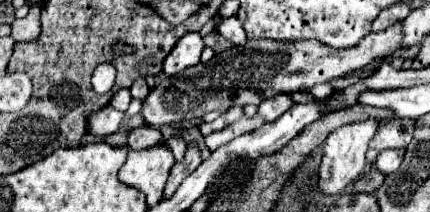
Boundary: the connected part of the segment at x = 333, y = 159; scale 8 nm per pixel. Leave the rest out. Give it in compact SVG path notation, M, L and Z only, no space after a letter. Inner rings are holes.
M370 118L370 120L360 122L360 124L340 126L336 132L332 132L328 136L328 140L324 142L324 148L322 148L322 164L320 164L320 170L318 170L318 192L320 194L336 196L350 182L358 180L364 174L364 166L366 166L364 154L368 150L368 142L376 134L378 126L380 126L380 122L376 118Z

